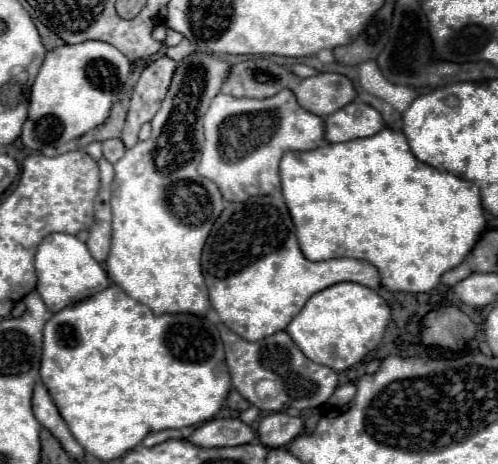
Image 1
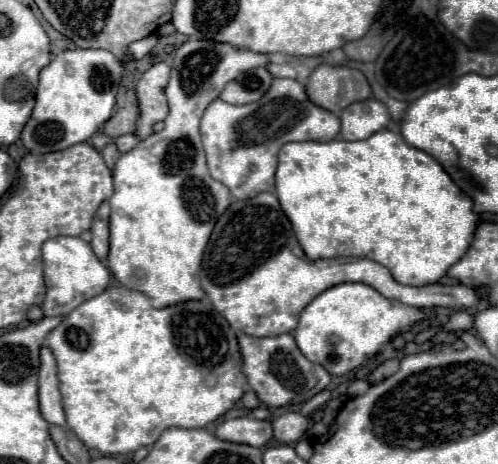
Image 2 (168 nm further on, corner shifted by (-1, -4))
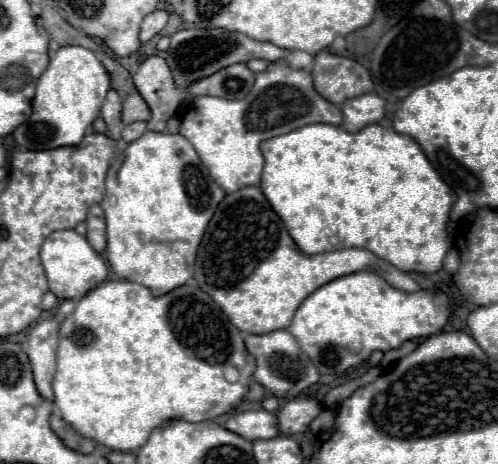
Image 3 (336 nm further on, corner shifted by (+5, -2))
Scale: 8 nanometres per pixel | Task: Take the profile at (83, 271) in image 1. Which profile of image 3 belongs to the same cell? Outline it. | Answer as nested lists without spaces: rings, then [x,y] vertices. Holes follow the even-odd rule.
[[[65,229],[65,231],[53,231],[43,247],[41,247],[41,261],[49,279],[49,289],[59,297],[59,299],[81,299],[83,295],[87,295],[95,285],[99,285],[101,281],[107,279],[109,269],[103,261],[103,257],[89,245],[89,241],[75,233],[73,229]]]

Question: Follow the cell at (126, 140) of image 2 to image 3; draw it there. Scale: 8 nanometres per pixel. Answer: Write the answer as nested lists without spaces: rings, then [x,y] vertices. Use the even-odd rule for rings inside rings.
[[[135,121],[135,123],[131,123],[131,125],[127,125],[127,127],[123,129],[121,137],[123,137],[123,141],[131,143],[131,141],[139,139],[145,131],[147,131],[147,121]]]

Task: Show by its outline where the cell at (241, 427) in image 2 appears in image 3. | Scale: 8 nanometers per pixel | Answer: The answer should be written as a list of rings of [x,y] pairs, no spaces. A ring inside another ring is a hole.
[[[265,409],[259,411],[245,411],[245,413],[235,413],[229,417],[225,427],[249,441],[255,439],[271,439],[279,435],[279,425],[277,425],[277,415]]]

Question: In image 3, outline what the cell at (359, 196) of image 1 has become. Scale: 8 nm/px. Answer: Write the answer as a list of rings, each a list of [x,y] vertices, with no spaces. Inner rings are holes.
[[[313,123],[265,139],[261,143],[261,153],[265,157],[261,191],[285,223],[297,247],[307,255],[345,247],[365,247],[401,271],[431,273],[441,269],[443,259],[451,249],[445,227],[455,197],[409,135],[401,135],[379,123],[367,125],[357,133],[347,133],[345,129],[327,123]]]

